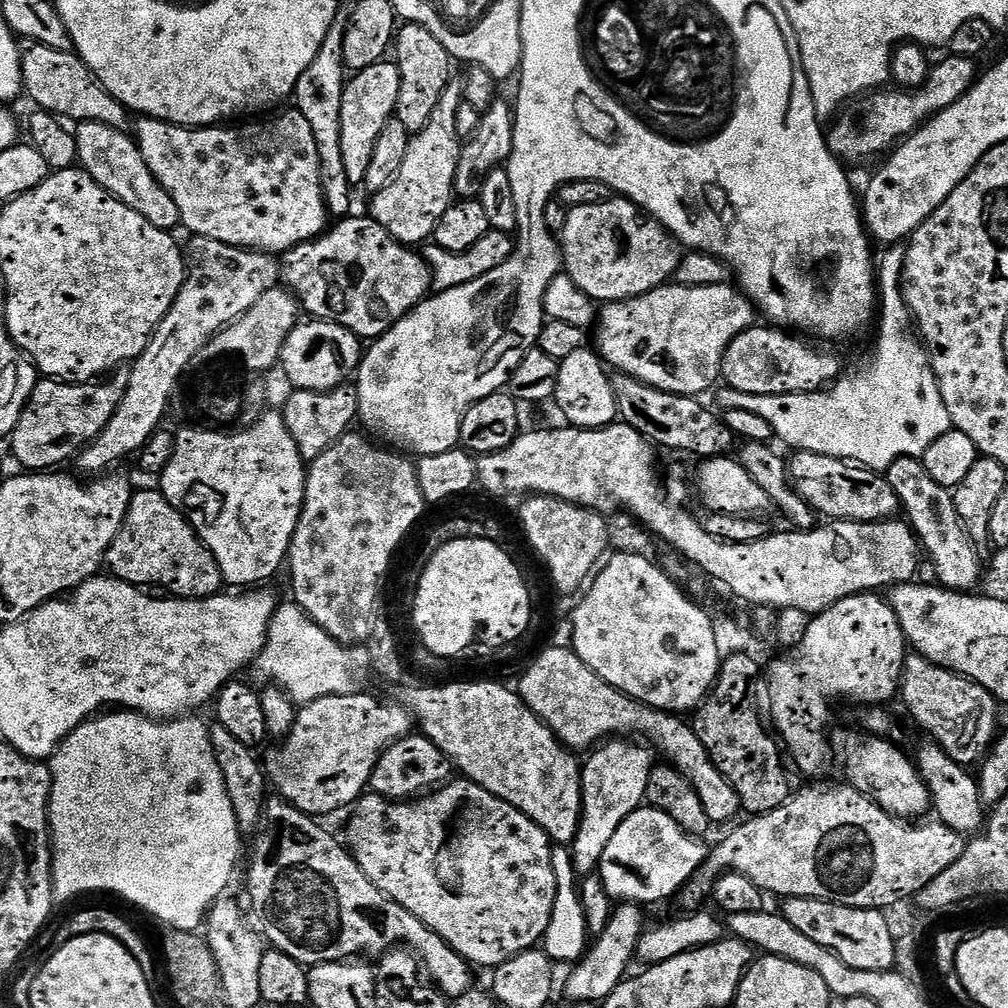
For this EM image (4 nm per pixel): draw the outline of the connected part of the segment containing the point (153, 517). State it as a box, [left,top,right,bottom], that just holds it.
[104,490,225,600]

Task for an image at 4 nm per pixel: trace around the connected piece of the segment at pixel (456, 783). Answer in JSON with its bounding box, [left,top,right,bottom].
[346,778,556,970]

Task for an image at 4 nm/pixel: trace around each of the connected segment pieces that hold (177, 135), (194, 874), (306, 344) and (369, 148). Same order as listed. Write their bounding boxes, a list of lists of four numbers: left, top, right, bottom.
[[134,110,330,254],[48,710,240,932],[279,318,362,392],[342,58,400,186]]

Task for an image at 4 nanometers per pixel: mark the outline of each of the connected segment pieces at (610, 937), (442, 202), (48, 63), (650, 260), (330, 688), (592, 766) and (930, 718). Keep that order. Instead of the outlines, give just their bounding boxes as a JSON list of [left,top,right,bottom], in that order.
[[564,902,646,1004],[371,78,464,246],[20,42,129,132],[558,198,681,301],[258,602,371,706],[570,738,654,877],[899,654,998,766]]

